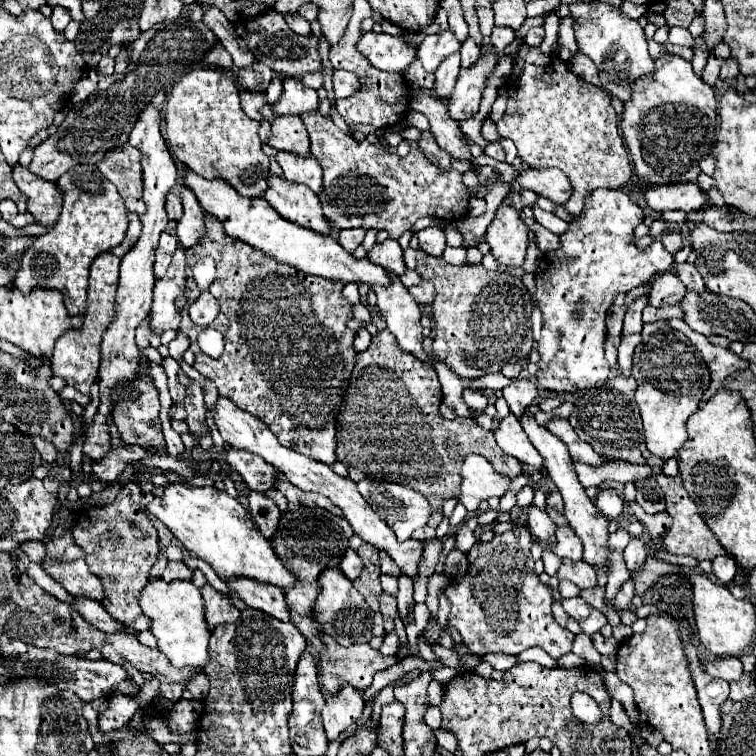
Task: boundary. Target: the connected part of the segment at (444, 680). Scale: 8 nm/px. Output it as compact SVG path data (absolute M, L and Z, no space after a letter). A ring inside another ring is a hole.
M444 667L440 670L433 671L433 679L443 685L448 684L454 677L456 677L456 675L458 675L457 670L450 667Z

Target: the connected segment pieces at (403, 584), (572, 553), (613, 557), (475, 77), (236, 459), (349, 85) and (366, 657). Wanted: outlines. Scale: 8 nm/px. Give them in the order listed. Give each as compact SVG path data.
M400 575L398 577L398 613L402 617L402 621L406 623L406 615L408 615L408 605L412 603L412 579L408 579L408 575Z
M564 525L564 527L556 527L556 543L552 549L558 557L568 557L574 561L582 559L582 543L576 537L576 533L572 531L572 527Z
M610 549L610 553L608 553L608 585L606 585L606 597L604 597L606 605L620 591L620 587L626 579L630 579L630 571L624 563L622 551Z
M486 53L484 57L480 57L480 61L470 67L470 69L460 69L456 87L452 91L452 99L448 99L448 115L454 121L464 121L470 119L478 107L480 107L480 99L482 99L482 91L486 87L488 75L492 73L492 69L496 67L498 59L494 53Z
M232 447L226 451L226 461L234 471L242 475L242 479L250 485L252 491L274 489L278 471L272 465L268 465L264 459L260 459L258 455Z
M334 71L332 73L332 81L334 81L334 95L336 99L344 99L354 95L356 91L360 91L362 83L356 75L348 73L348 71Z
M322 635L322 643L326 645L320 653L318 653L318 669L320 669L320 677L322 677L322 687L328 693L336 693L338 691L338 683L340 681L348 681L350 685L354 685L358 691L364 691L370 687L370 681L374 677L376 671L388 669L396 663L396 657L384 657L380 655L380 651L372 649L368 643L362 645L350 645L350 647L342 647L338 645L332 637Z

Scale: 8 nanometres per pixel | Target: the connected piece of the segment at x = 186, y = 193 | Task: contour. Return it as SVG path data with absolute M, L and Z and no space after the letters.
M182 187L180 199L184 205L184 215L176 225L176 235L178 235L180 245L184 249L188 249L188 247L194 247L196 243L200 243L200 239L204 237L204 211L202 211L196 195L188 187Z

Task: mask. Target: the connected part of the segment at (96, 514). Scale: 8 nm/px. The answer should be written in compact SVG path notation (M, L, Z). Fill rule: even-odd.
M126 483L126 487L118 491L118 497L112 503L80 509L72 529L72 537L74 543L84 549L84 559L90 571L98 575L102 582L106 595L103 605L108 613L116 621L136 631L146 631L150 629L150 623L140 611L138 597L140 589L148 583L150 569L158 557L158 531L148 515L142 513L140 499L142 489L136 483ZM134 611L136 615L128 615Z

